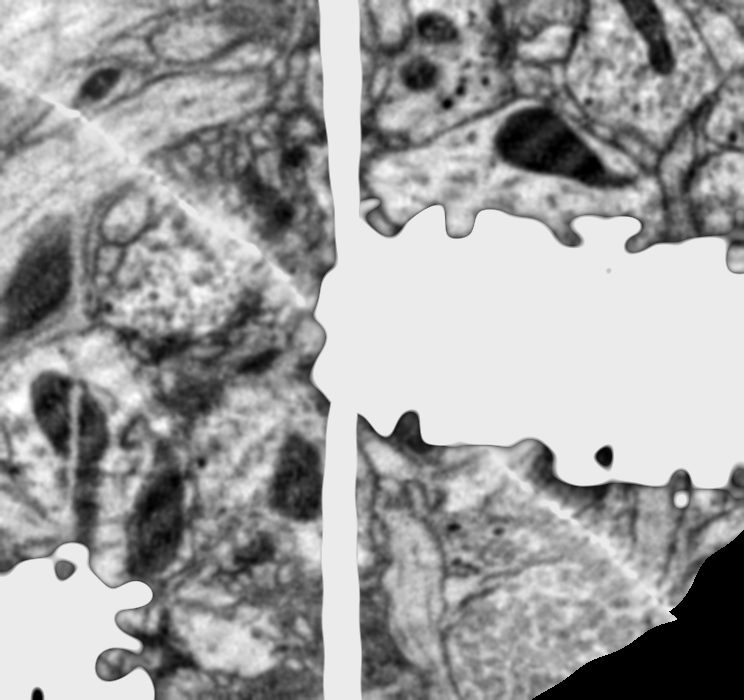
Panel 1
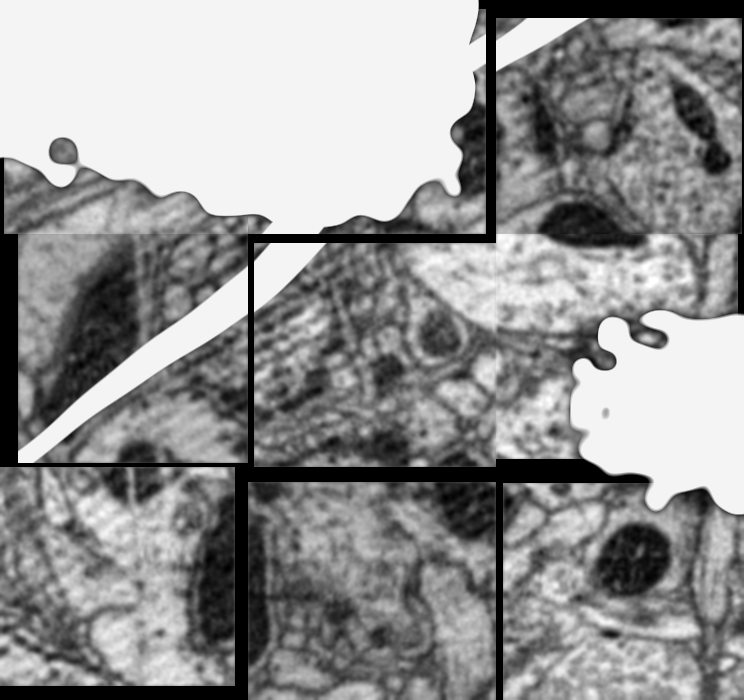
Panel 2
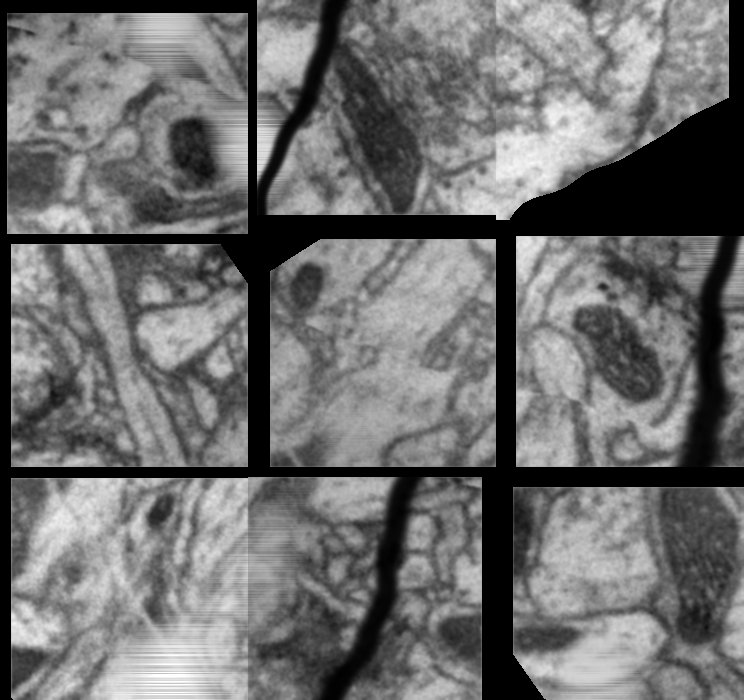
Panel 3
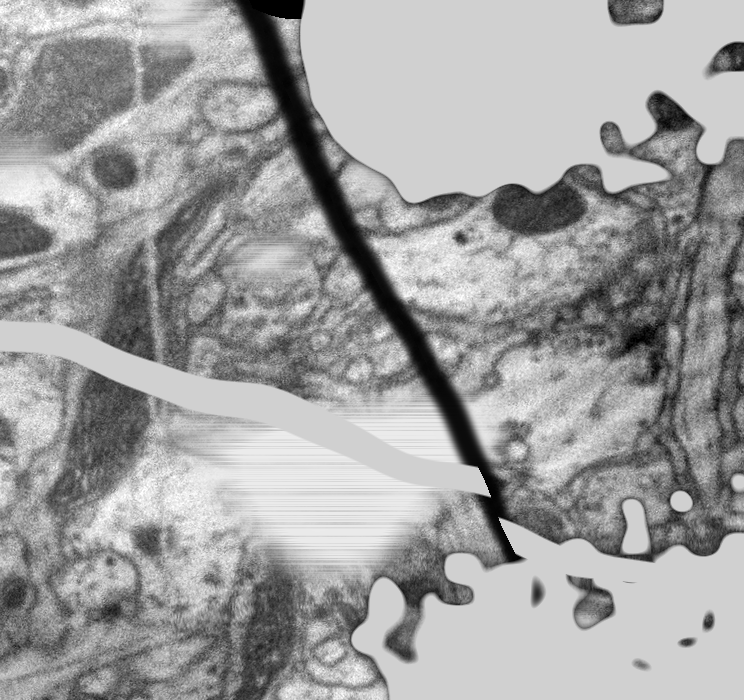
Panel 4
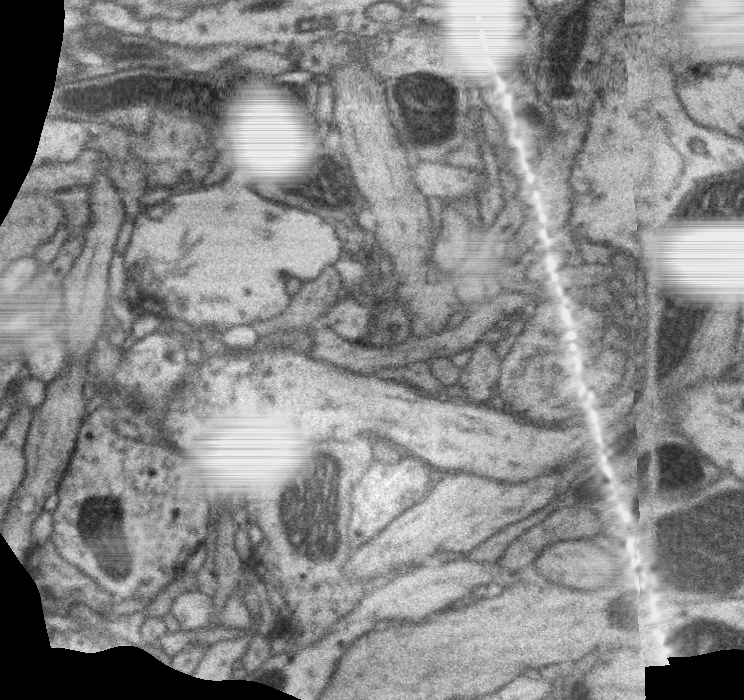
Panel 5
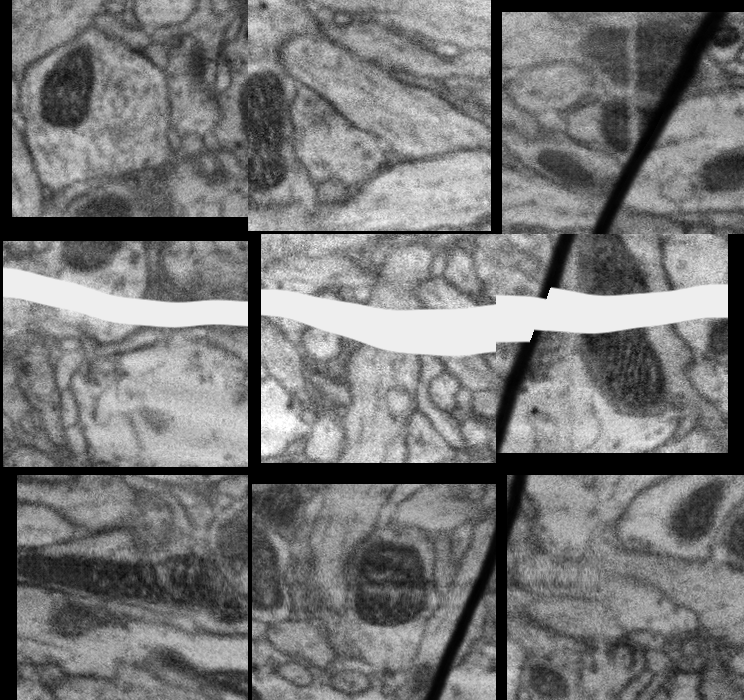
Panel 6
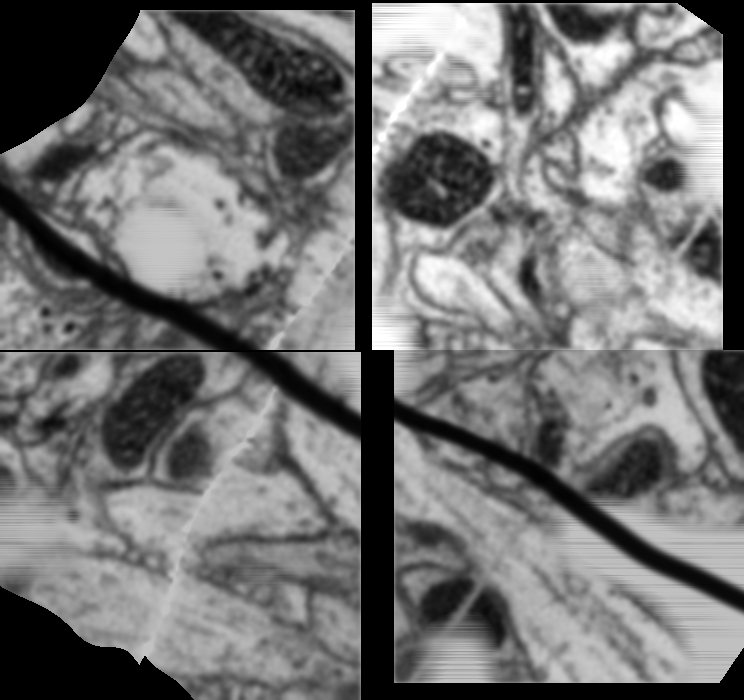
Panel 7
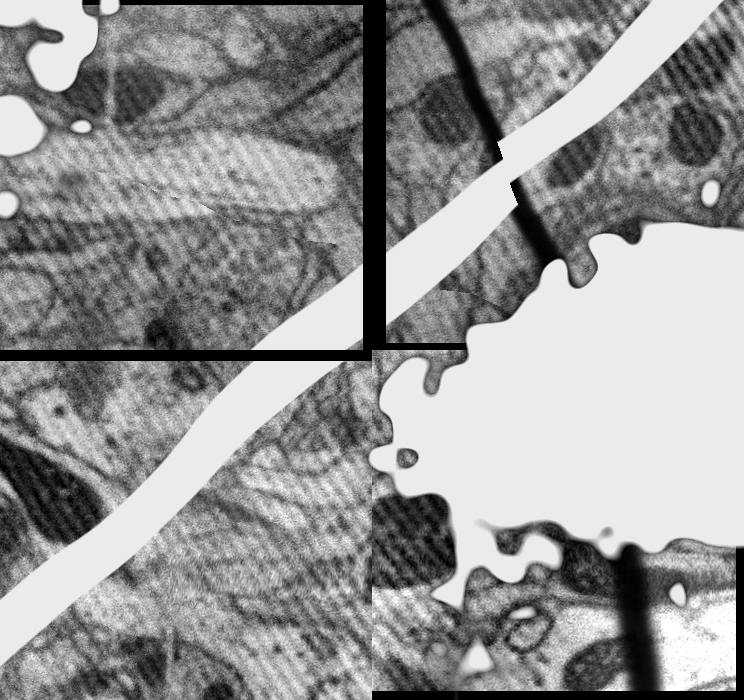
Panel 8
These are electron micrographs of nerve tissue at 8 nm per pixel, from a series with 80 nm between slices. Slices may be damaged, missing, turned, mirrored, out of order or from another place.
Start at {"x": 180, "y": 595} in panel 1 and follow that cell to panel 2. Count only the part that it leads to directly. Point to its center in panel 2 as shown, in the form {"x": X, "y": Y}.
{"x": 286, "y": 668}

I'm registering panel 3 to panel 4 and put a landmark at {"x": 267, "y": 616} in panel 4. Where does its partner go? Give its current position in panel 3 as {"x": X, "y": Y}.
{"x": 373, "y": 128}

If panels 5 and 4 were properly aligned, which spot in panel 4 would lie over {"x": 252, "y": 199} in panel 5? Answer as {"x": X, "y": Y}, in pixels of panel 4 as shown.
{"x": 539, "y": 463}

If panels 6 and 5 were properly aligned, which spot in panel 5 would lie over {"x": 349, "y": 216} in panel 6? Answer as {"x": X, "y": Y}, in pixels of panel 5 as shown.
{"x": 399, "y": 419}

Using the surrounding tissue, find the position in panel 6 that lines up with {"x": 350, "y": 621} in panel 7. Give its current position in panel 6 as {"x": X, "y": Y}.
{"x": 559, "y": 93}

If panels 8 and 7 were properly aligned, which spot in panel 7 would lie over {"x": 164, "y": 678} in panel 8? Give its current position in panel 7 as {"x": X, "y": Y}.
{"x": 707, "y": 222}

